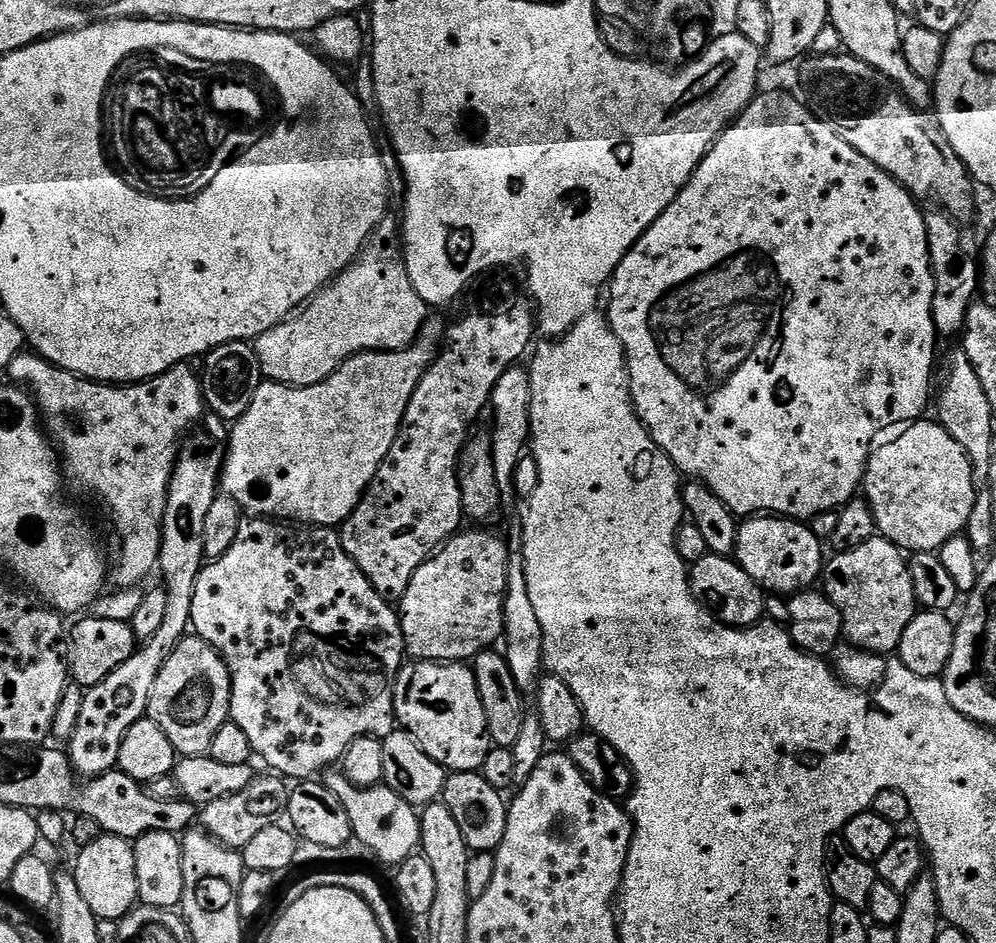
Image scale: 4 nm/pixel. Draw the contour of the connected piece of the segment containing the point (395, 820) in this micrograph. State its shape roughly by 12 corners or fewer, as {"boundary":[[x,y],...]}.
{"boundary":[[340,770],[322,783],[353,837],[382,863],[420,848],[417,809],[386,786],[360,788]]}

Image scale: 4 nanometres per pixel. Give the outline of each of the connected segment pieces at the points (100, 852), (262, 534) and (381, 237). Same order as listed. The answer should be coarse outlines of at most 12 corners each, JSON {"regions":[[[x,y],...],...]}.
{"regions":[[[102,834],[75,854],[97,920],[138,904],[133,841]],[[245,519],[194,586],[281,777],[397,727],[400,614],[335,527]],[[401,233],[254,341],[260,375],[320,384],[411,348],[429,316]]]}

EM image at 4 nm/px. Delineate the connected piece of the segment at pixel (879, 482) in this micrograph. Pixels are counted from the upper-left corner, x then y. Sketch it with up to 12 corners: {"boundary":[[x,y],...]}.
{"boundary":[[921,418],[873,447],[876,531],[936,554],[967,529],[972,463]]}

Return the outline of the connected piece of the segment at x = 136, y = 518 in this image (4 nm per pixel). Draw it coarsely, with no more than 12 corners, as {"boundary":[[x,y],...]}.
{"boundary":[[39,354],[32,384],[67,479],[108,507],[117,589],[158,568],[182,434],[206,412],[182,363],[101,384]]}

